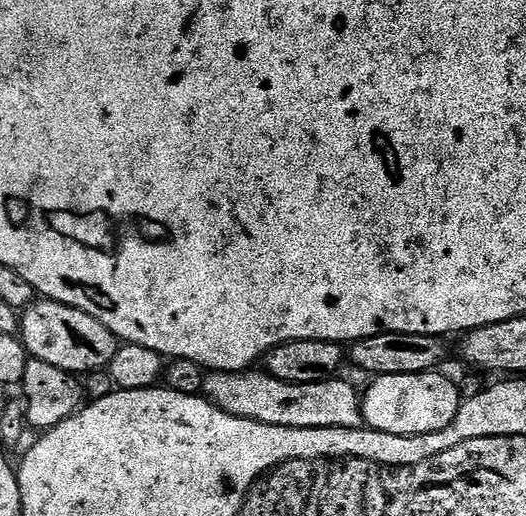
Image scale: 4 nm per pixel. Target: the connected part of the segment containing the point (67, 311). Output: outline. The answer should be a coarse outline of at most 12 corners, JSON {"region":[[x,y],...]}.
{"region":[[34,301],[28,357],[74,376],[104,371],[119,339],[98,318]]}

